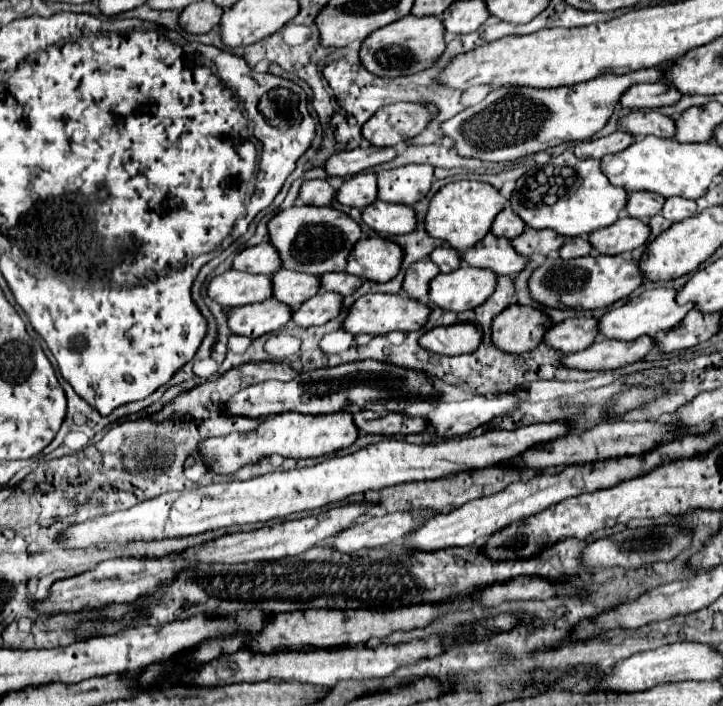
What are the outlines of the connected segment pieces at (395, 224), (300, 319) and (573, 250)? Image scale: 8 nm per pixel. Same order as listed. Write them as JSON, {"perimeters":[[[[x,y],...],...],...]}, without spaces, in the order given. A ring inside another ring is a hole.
{"perimeters":[[[[375,201],[361,211],[361,221],[369,225],[375,233],[403,235],[415,229],[415,211],[407,205],[391,205]]],[[[319,291],[315,297],[307,299],[297,311],[293,311],[293,321],[299,327],[323,325],[339,315],[343,297],[331,291]]],[[[585,237],[565,239],[563,247],[559,249],[561,259],[577,259],[577,257],[585,257],[585,255],[591,255],[591,253],[593,253],[593,247]]]]}

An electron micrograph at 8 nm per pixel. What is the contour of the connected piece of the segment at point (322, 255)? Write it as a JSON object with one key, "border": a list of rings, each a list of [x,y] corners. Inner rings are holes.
{"border":[[[293,205],[285,211],[279,211],[275,217],[269,219],[267,233],[269,243],[275,245],[281,257],[283,269],[309,273],[315,277],[321,277],[323,273],[329,273],[333,269],[345,271],[347,255],[361,237],[359,225],[343,211],[337,211],[333,207],[307,207],[307,205]]]}

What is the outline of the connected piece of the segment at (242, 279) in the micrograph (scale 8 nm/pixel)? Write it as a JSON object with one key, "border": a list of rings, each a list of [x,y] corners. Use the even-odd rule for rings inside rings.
{"border":[[[225,271],[209,281],[207,295],[221,307],[239,307],[269,299],[271,279],[267,275],[251,275],[241,271]]]}

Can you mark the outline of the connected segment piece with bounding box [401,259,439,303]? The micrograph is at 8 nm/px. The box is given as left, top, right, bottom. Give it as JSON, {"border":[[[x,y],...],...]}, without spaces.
{"border":[[[427,259],[427,261],[417,261],[415,265],[411,265],[411,269],[407,269],[405,279],[403,279],[403,291],[409,299],[427,301],[427,293],[429,293],[429,281],[431,277],[435,277],[439,273],[439,269]]]}

